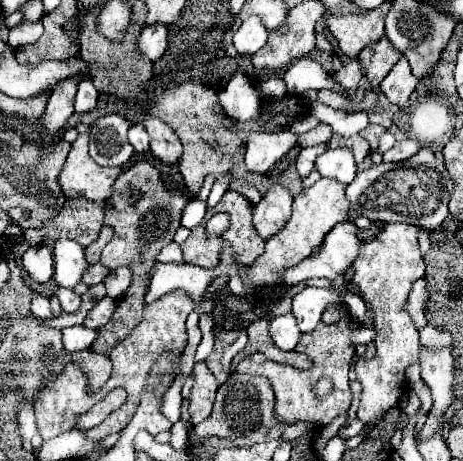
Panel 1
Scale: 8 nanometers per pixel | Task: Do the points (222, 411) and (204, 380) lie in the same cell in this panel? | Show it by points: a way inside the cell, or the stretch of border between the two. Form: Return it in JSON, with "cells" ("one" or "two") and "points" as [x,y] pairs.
{"cells":"two","points":[[194,427],[197,424],[200,424],[201,422],[207,420],[207,418],[209,418],[209,416],[211,415],[216,400],[218,385]]}

